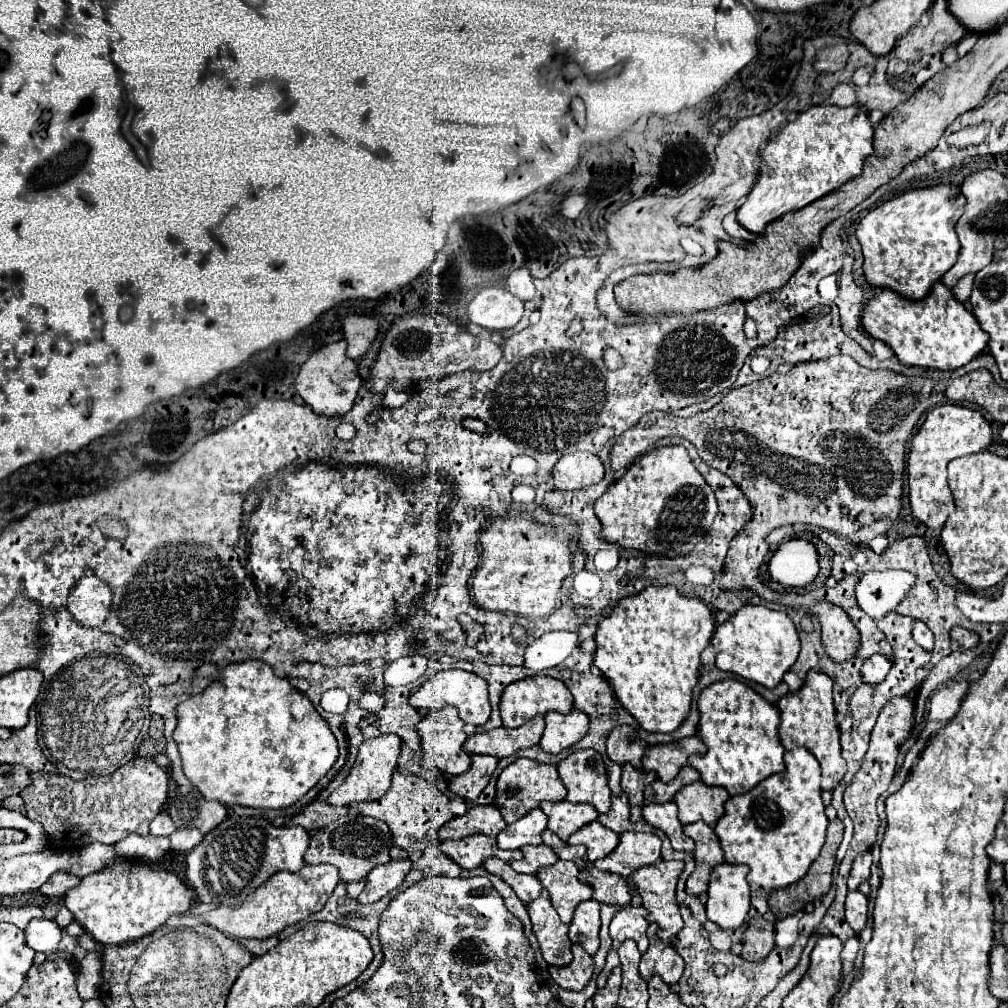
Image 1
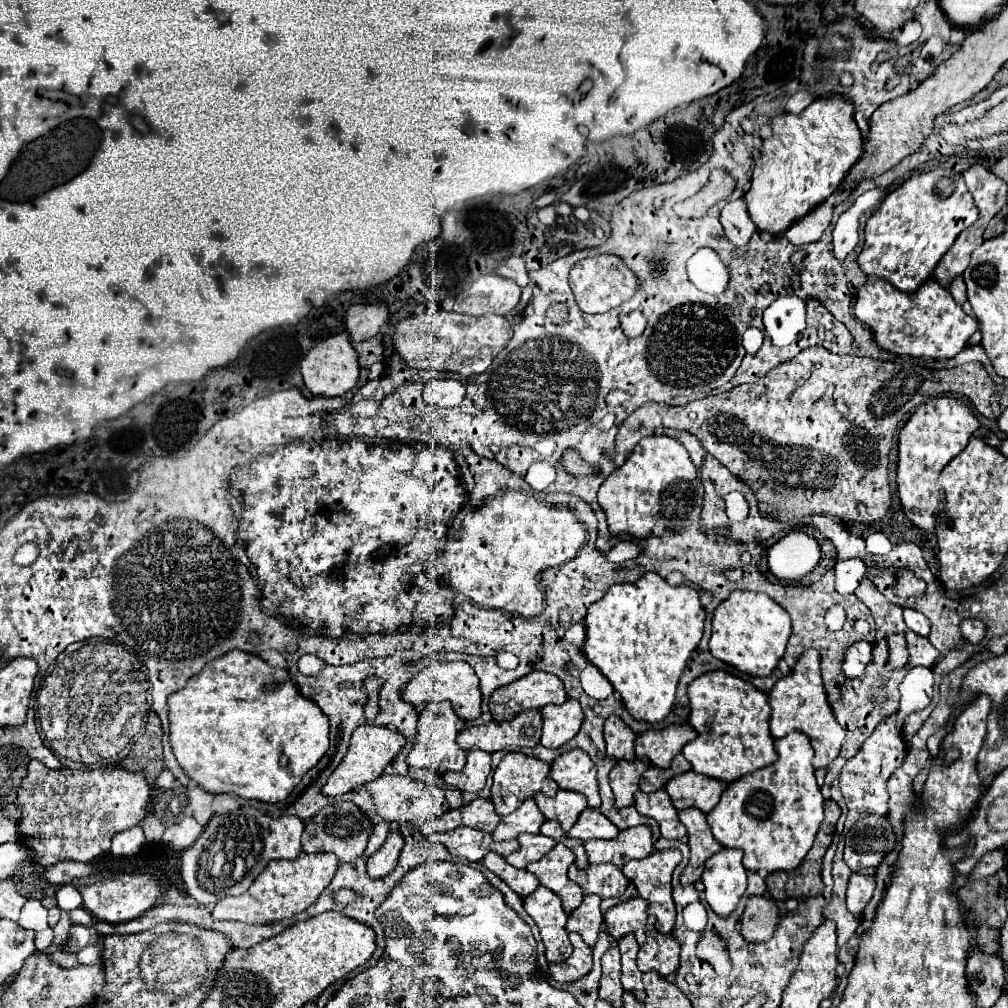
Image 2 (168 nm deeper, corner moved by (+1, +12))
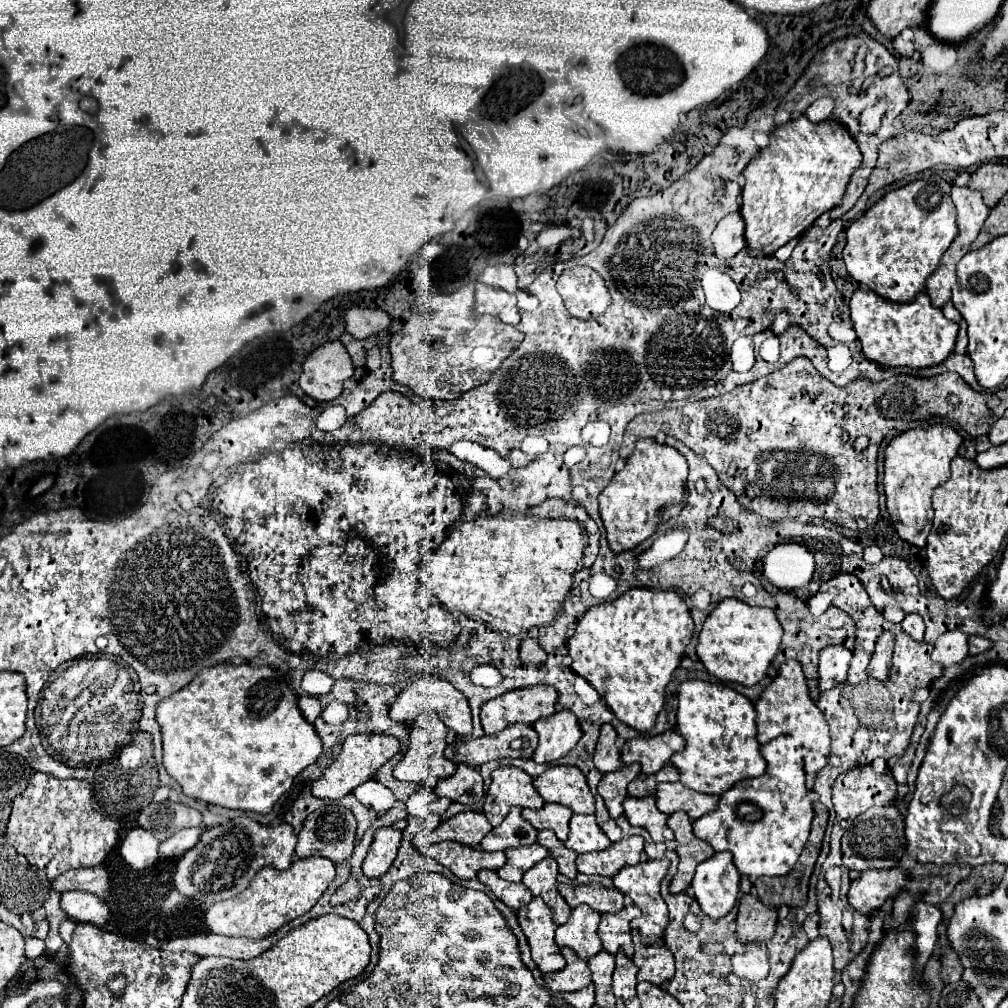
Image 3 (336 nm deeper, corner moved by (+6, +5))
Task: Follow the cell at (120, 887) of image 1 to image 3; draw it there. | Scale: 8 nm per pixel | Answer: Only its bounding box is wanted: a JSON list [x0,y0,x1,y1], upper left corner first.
[60,890,108,926]

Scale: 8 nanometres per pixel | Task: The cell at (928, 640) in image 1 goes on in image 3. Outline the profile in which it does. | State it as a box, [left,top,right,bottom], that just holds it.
[900,614,924,640]

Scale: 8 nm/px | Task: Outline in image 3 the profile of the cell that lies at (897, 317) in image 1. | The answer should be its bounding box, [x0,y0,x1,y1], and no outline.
[850,288,958,368]

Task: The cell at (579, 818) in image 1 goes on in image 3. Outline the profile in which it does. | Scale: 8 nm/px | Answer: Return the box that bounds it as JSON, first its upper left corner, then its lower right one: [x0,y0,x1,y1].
[522,804,572,840]

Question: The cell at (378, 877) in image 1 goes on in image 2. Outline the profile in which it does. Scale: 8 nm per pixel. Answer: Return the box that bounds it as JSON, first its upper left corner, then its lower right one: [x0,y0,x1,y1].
[367,831,405,879]

